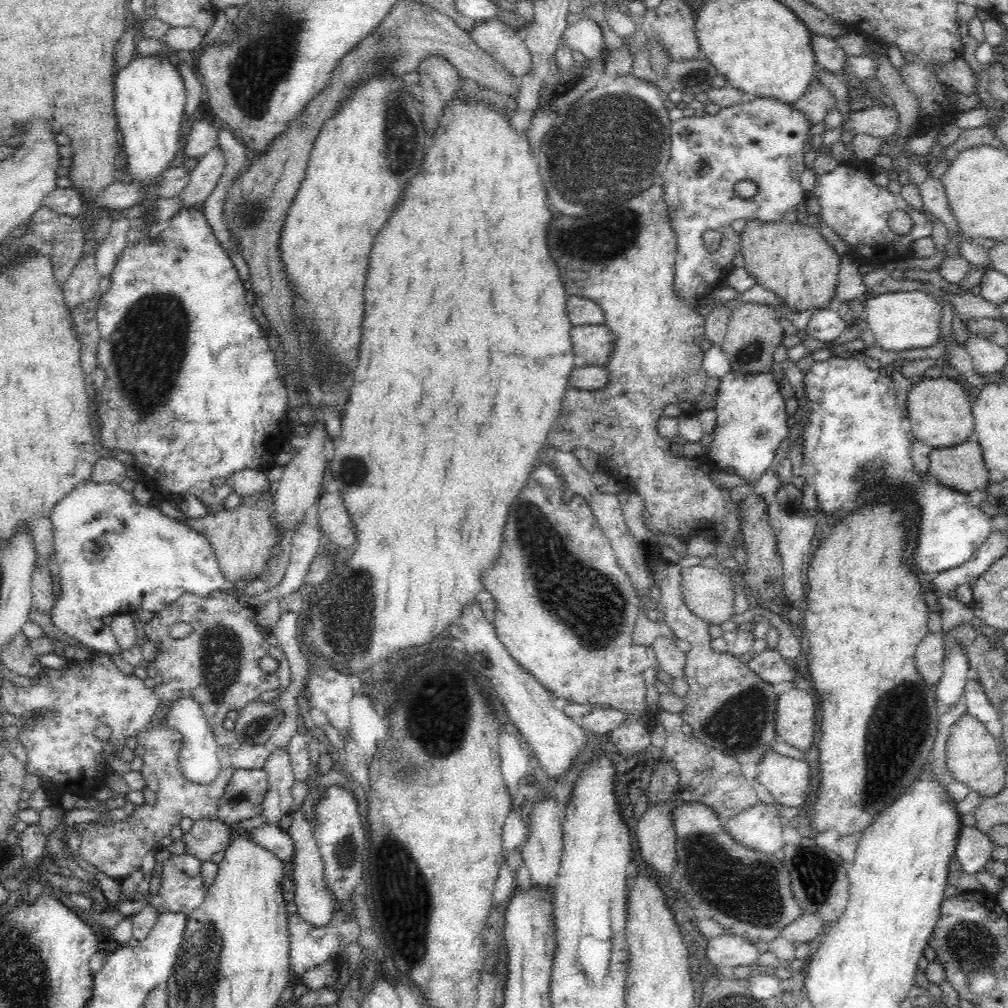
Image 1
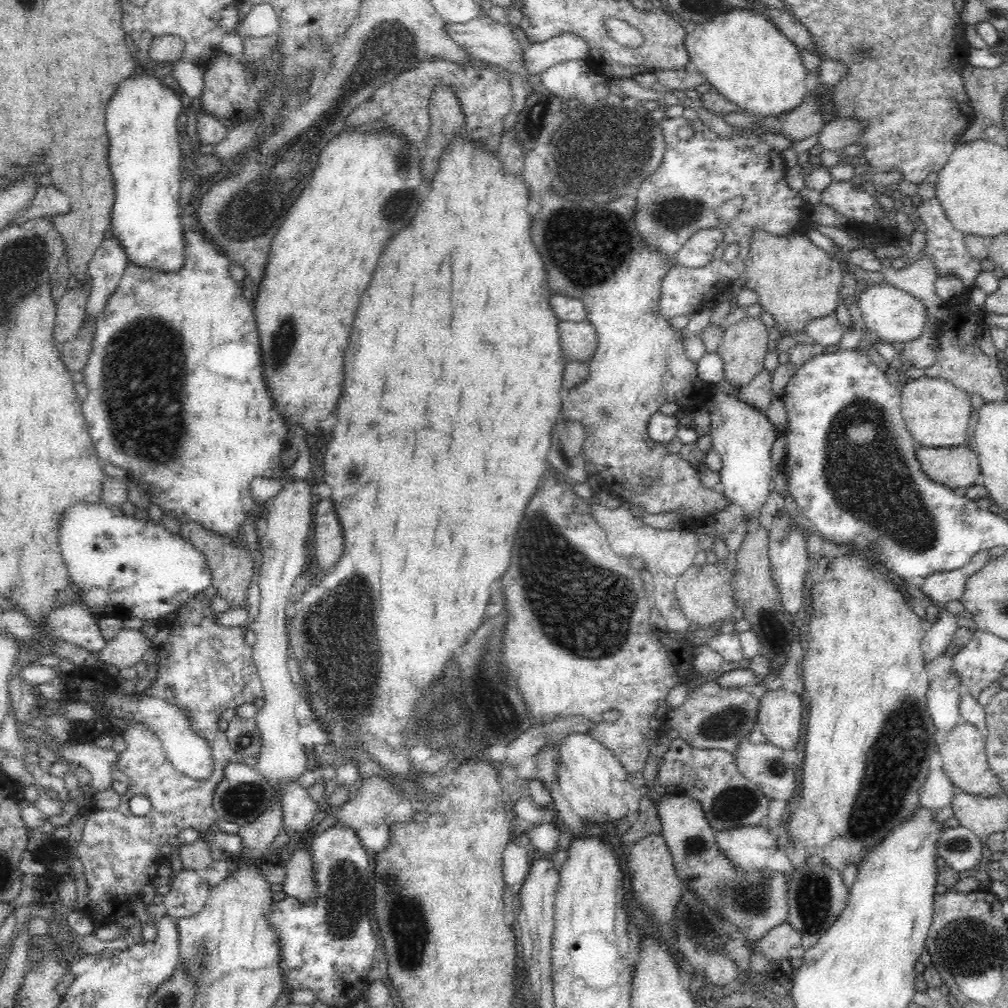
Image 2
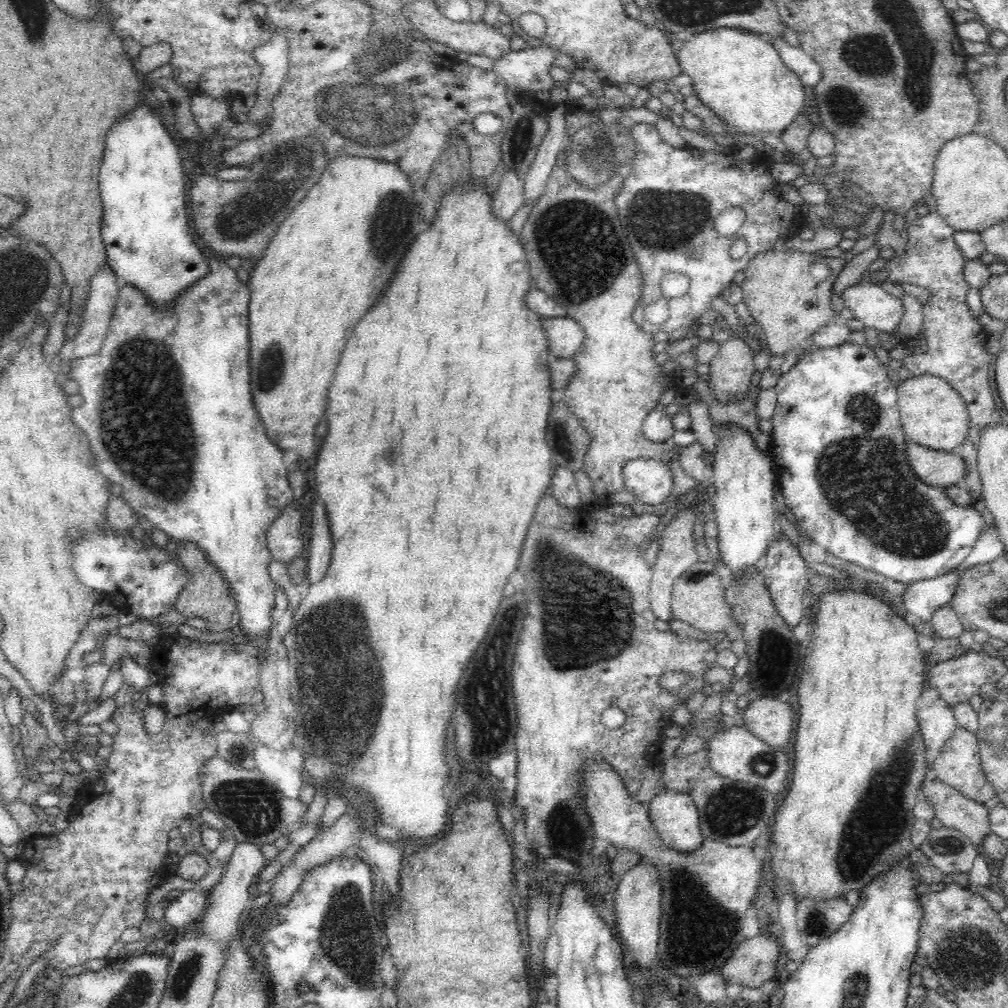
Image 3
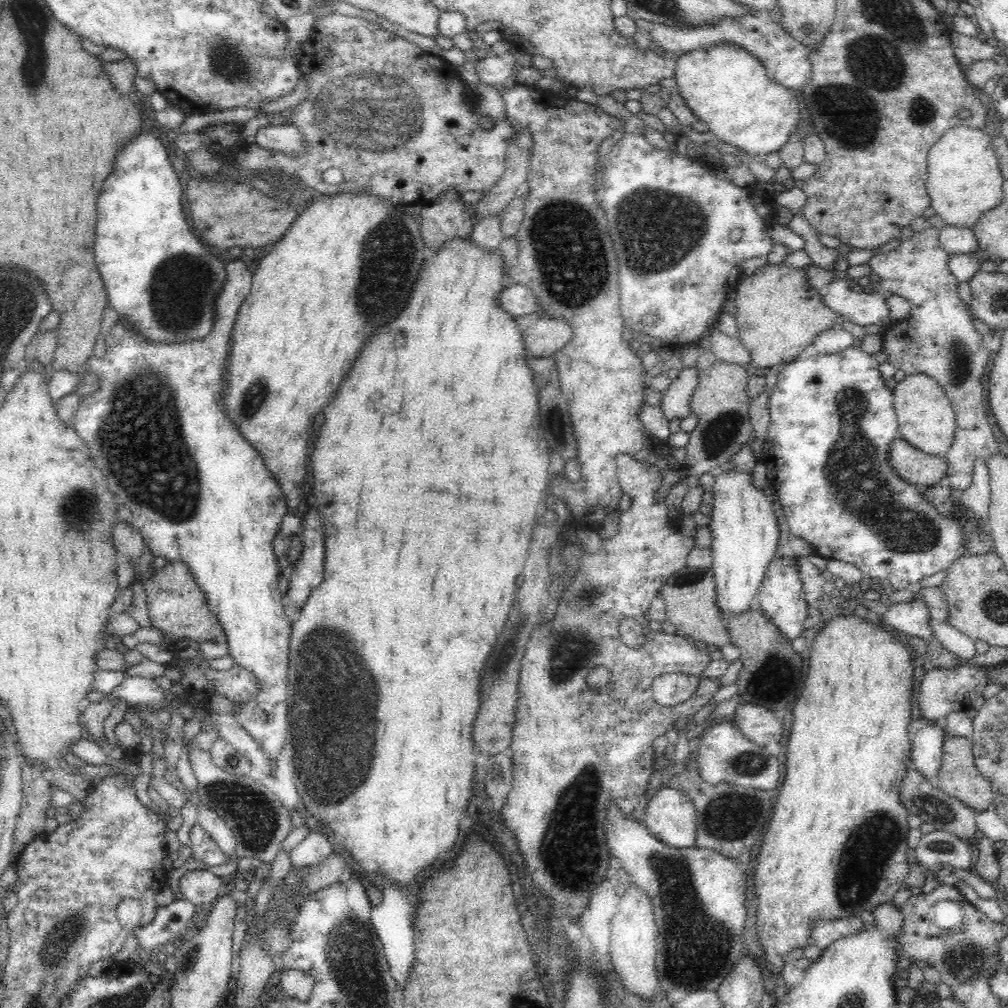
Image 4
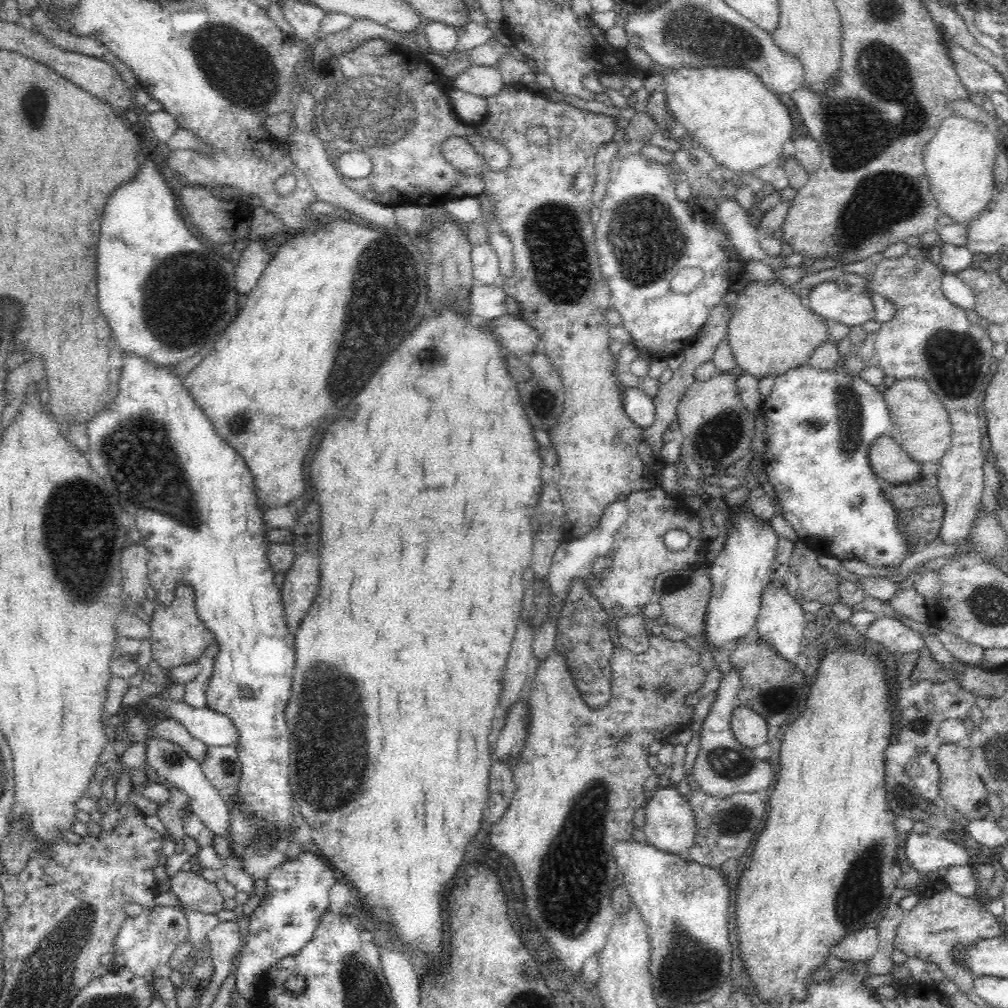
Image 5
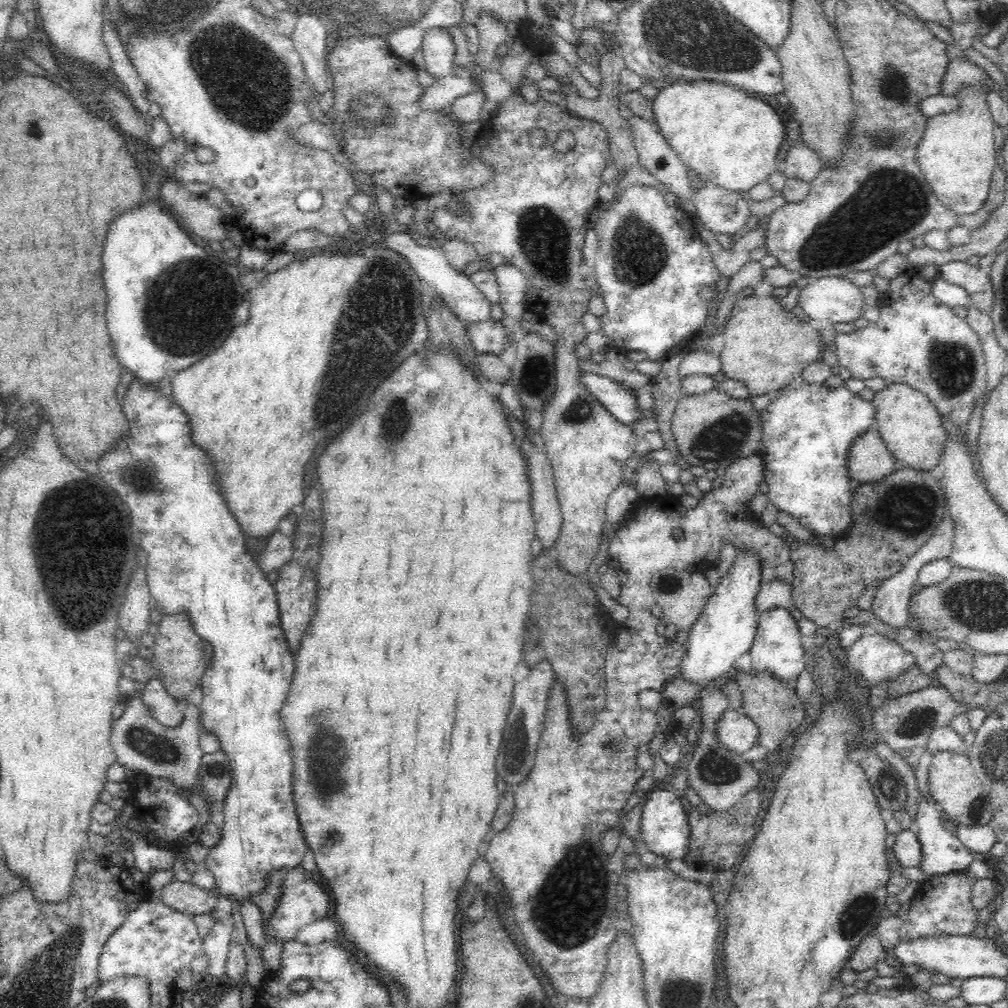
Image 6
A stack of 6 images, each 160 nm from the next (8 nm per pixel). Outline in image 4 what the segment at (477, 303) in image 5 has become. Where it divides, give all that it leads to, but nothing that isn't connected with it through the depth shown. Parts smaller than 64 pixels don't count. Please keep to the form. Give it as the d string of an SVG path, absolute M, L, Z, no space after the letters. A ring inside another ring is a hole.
M508 283L496 297L497 306L514 318L536 313L540 309L534 293L520 284Z

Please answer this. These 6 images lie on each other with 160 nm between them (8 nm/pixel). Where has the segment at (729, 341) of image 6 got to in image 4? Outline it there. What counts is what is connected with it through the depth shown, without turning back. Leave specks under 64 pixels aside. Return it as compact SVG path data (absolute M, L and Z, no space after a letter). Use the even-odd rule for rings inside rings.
M766 264L749 277L741 276L732 292L737 338L750 351L749 364L754 368L776 369L793 361L815 336L836 324L838 315L823 304L822 293L810 287L806 272L807 267Z

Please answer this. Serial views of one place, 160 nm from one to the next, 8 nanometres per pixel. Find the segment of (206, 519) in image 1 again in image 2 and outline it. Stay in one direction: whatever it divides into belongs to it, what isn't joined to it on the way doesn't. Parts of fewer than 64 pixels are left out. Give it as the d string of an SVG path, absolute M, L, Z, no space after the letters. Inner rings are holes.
M196 522L190 524L182 524L179 531L182 539L192 543L206 559L206 565L210 567L210 584L220 596L228 604L228 608L237 609L245 606L246 590L248 584L252 582L252 560L250 560L250 550L246 548L244 543L236 545L234 541L226 537L222 537L212 531L204 529Z

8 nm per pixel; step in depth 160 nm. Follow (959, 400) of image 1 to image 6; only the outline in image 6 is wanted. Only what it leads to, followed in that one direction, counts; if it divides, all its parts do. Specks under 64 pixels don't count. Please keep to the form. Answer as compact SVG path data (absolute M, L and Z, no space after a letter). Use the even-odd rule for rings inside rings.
M894 384L876 392L871 403L874 407L873 426L894 460L907 469L932 470L940 460L941 445L946 438L946 431L942 428L940 413L928 397L906 384Z

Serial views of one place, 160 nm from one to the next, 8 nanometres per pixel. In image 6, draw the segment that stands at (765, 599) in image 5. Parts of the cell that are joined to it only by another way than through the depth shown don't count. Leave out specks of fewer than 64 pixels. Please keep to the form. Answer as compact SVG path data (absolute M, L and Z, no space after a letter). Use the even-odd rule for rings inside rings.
M773 608L760 615L752 646L748 650L752 675L768 672L780 681L794 684L801 672L808 669L809 653L802 649L802 639L796 622L785 608Z

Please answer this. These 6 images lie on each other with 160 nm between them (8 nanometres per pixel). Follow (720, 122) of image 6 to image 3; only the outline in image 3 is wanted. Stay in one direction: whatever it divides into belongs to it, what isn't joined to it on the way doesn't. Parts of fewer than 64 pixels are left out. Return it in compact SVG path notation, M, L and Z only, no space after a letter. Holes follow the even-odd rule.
M732 27L713 29L694 36L690 42L684 43L677 54L681 72L689 76L694 95L722 119L727 128L733 127L735 131L750 136L762 133L780 136L800 113L806 111L804 85L798 75L784 65L778 51L763 36Z

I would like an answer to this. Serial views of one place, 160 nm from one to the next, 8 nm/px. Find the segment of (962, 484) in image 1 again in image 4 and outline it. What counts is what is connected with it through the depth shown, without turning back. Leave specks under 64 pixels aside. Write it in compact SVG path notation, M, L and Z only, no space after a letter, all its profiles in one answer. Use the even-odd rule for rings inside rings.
M896 436L888 448L888 463L906 483L923 488L941 482L948 472L944 457L926 454Z

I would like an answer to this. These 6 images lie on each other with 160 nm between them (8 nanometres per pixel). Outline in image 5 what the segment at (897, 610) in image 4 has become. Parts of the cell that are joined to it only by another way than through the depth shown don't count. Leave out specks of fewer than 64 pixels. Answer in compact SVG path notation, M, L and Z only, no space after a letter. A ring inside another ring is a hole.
M884 617L869 624L864 634L866 644L880 645L896 658L903 654L919 652L924 647L920 633L900 619Z

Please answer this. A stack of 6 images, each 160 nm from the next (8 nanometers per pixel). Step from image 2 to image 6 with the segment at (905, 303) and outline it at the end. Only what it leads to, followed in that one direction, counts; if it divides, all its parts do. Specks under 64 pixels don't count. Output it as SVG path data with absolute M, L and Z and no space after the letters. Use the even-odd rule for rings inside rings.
M823 277L802 288L798 305L815 324L852 323L865 311L860 290L844 277Z

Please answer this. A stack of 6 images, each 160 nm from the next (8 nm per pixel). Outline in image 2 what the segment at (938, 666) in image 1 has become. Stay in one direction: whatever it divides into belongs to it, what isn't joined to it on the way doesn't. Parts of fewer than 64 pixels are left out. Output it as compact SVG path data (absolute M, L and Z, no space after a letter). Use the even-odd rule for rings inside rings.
M938 607L938 614L937 620L927 627L927 631L922 637L921 649L926 663L942 656L942 652L946 650L954 633L962 628L957 617L950 613L946 607Z

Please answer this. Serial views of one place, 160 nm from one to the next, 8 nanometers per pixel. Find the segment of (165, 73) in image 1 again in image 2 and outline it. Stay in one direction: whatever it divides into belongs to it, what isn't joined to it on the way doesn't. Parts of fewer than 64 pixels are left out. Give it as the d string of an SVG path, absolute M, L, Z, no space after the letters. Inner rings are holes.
M136 75L123 80L108 102L106 135L108 135L108 168L114 179L114 202L110 214L111 232L127 255L128 265L159 272L180 272L186 266L186 240L182 229L180 205L180 145L176 119L185 109L183 98L154 76Z

